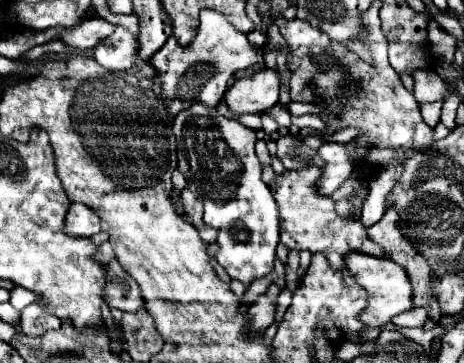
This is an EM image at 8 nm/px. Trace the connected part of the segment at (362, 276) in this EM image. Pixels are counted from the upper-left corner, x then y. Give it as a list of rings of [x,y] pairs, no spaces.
[[[352,254],[348,256],[348,270],[354,274],[354,278],[360,282],[360,286],[364,286],[370,294],[370,302],[368,308],[364,310],[364,314],[360,314],[360,320],[364,320],[370,328],[380,328],[386,326],[388,322],[392,322],[394,316],[408,312],[414,308],[414,292],[412,292],[412,284],[408,278],[408,272],[398,266],[392,260],[382,260],[382,258],[368,258],[366,254]]]

